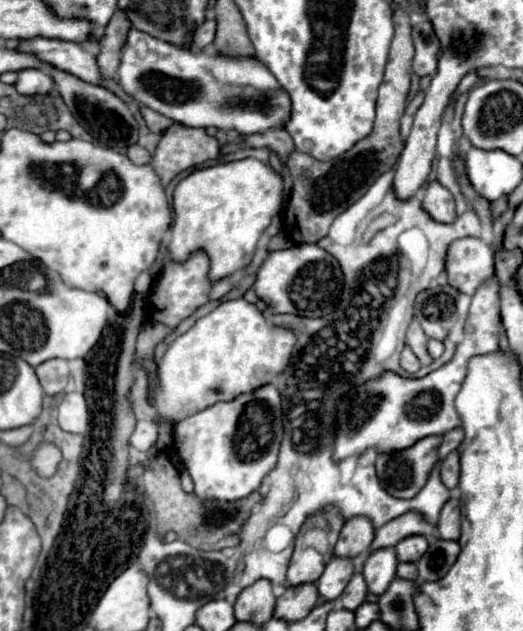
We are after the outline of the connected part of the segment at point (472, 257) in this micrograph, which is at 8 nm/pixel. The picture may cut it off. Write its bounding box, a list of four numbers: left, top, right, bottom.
[445,238,493,294]

